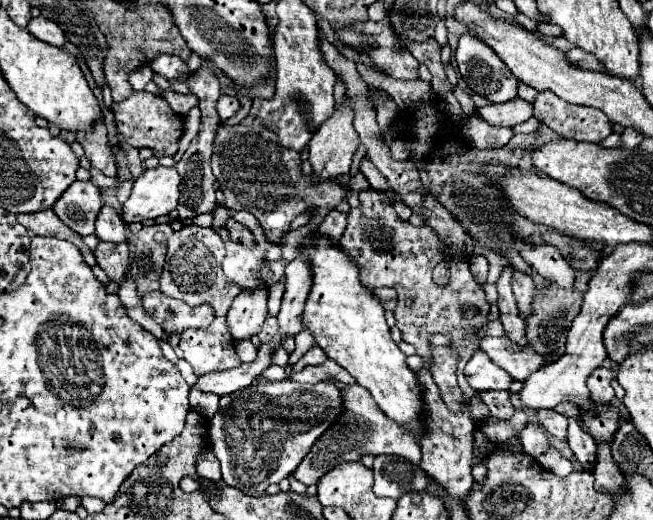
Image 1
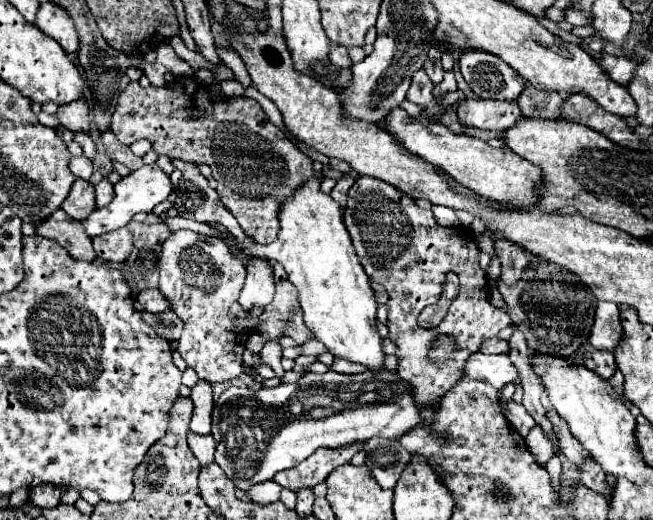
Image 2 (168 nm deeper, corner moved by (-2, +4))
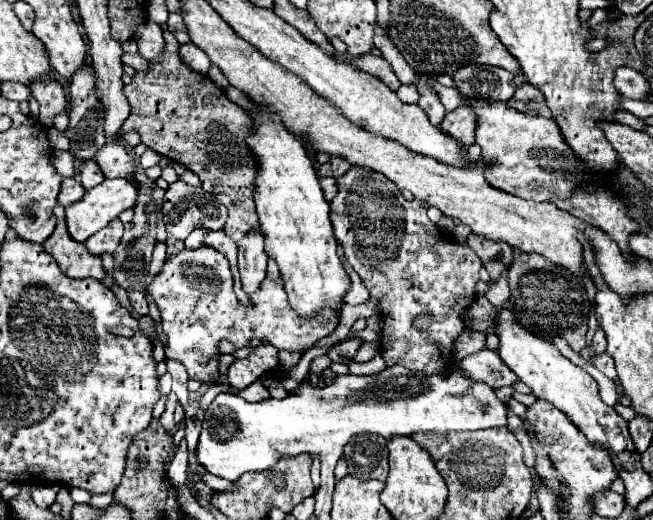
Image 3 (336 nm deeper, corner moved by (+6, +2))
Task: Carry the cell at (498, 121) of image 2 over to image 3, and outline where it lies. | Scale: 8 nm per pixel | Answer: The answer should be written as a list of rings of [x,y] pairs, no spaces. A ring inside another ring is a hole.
[[[461,105],[455,111],[449,111],[445,119],[439,125],[445,133],[457,137],[465,147],[475,143],[475,127],[477,127],[477,115],[471,105]]]

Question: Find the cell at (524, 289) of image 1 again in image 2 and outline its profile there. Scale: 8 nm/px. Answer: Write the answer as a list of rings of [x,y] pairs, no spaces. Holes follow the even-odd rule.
[[[493,237],[493,245],[497,257],[501,259],[501,281],[507,285],[515,285],[519,281],[517,275],[521,275],[527,265],[527,261],[521,261],[527,259],[525,251],[519,245],[511,245],[501,237]]]

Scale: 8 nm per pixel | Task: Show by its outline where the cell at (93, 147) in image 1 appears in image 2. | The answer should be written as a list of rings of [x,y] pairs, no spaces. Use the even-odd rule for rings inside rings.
[[[83,99],[71,101],[67,105],[59,105],[55,117],[69,131],[89,133],[89,107],[87,107],[87,103]]]

